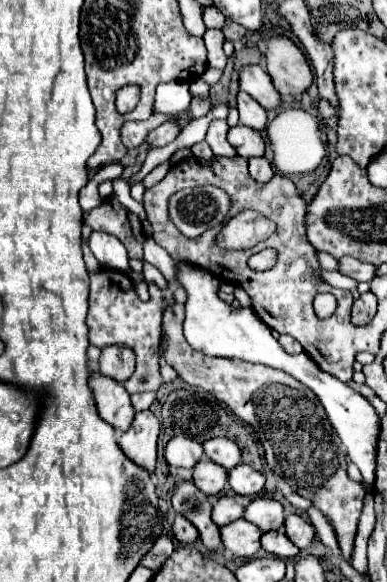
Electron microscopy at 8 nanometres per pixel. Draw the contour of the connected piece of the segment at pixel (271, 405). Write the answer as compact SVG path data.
M175 304L163 316L163 332L167 336L165 362L171 364L187 384L215 394L217 400L225 402L243 422L255 428L265 448L269 468L277 476L283 476L297 490L297 494L309 498L331 520L341 552L349 560L357 522L363 510L365 490L363 484L353 482L347 476L345 454L339 450L333 426L327 420L321 402L317 402L317 396L281 370L235 358L211 358L193 350L183 338L181 324L183 304Z

